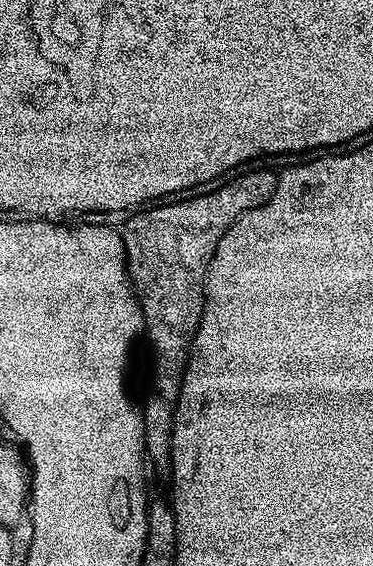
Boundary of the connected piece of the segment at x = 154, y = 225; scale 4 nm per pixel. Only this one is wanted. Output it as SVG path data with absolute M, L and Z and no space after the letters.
M261 167L250 168L245 171L250 173L242 172L237 175L242 177L234 176L229 179L234 181L226 180L208 191L142 208L130 216L134 217L123 228L125 263L141 304L143 333L146 338L149 336L149 345L153 348L149 394L139 405L145 451L148 460L161 469L168 470L171 465L173 416L182 391L181 375L185 372L189 348L193 346L193 334L205 315L205 274L209 272L211 255L215 255L215 247L219 247L219 239L223 239L225 232L247 211L267 203L277 186L276 172L257 168Z

